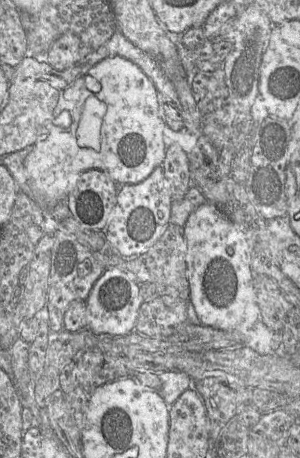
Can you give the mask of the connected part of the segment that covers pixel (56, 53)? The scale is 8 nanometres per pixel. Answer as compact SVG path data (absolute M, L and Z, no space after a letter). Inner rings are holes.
M71 32L60 35L46 53L46 62L55 70L63 71L78 64L80 38Z

